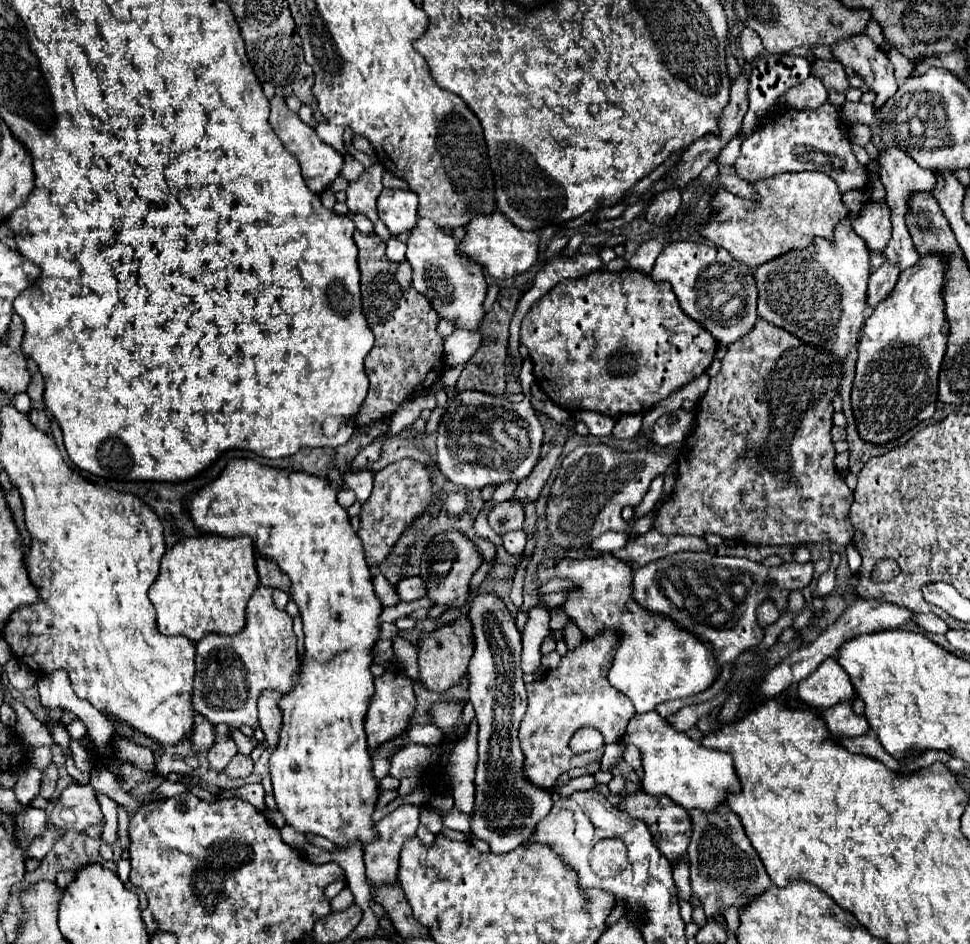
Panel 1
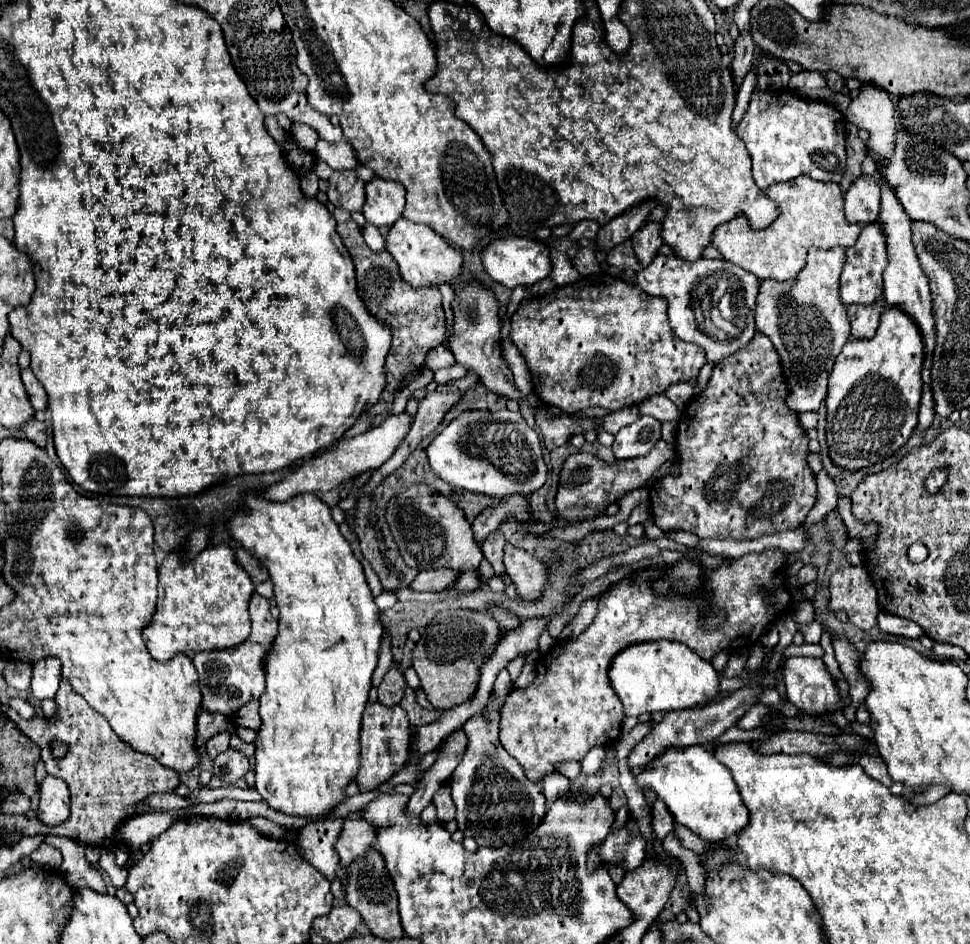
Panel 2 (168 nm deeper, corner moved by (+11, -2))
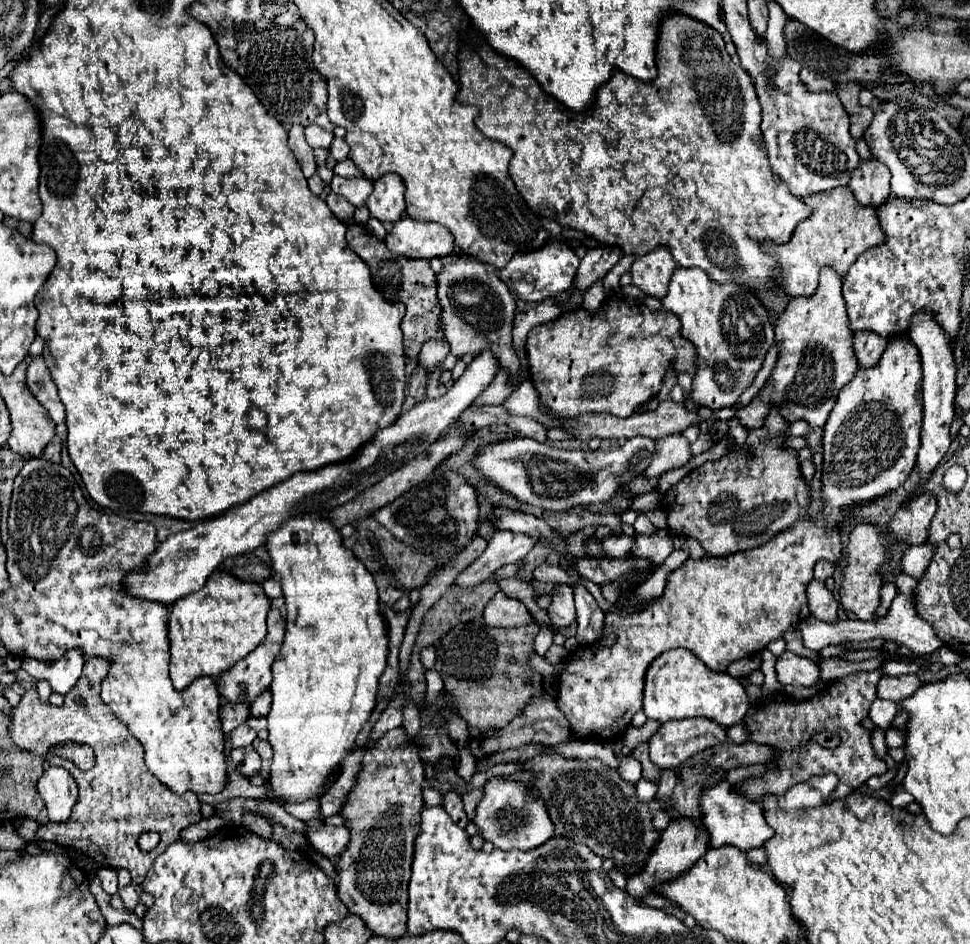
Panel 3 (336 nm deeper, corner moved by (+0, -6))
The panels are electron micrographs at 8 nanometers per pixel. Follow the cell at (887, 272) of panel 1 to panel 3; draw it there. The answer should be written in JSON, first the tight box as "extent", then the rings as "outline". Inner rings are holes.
{"extent":[853,331,887,369],"outline":[[[861,331],[861,333],[855,333],[855,337],[853,337],[855,357],[859,361],[859,367],[865,367],[865,369],[877,365],[885,347],[887,347],[887,341],[875,333]]]}

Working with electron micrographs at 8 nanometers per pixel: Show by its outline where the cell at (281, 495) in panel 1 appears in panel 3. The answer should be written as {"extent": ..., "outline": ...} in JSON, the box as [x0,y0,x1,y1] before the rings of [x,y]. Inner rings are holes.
{"extent":[265,517,387,801],"outline":[[[293,517],[289,521],[285,521],[275,533],[271,533],[267,537],[265,543],[271,559],[273,559],[273,569],[279,575],[281,587],[283,587],[283,597],[285,597],[285,607],[287,607],[287,633],[285,633],[285,643],[283,649],[279,653],[279,657],[273,663],[273,683],[271,683],[271,693],[273,693],[273,703],[271,703],[271,711],[267,713],[267,723],[269,723],[269,743],[273,747],[273,765],[271,765],[271,791],[285,801],[305,801],[311,797],[321,797],[327,789],[325,779],[331,771],[335,771],[339,767],[339,763],[351,753],[351,747],[355,743],[355,737],[359,735],[361,727],[369,721],[371,711],[375,707],[375,695],[377,695],[377,681],[381,677],[381,673],[385,671],[387,665],[387,627],[383,617],[379,615],[379,595],[377,595],[377,587],[373,581],[373,575],[365,569],[363,563],[359,563],[359,559],[355,559],[355,555],[345,549],[341,545],[341,533],[339,529],[335,529],[327,519],[323,517]]]}

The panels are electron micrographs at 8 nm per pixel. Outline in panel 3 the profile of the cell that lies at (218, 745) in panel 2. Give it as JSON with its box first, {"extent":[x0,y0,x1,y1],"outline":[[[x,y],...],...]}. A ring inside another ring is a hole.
{"extent":[231,723,257,747],"outline":[[[243,723],[243,725],[239,725],[239,727],[231,733],[231,745],[233,745],[233,747],[247,747],[247,745],[253,743],[255,737],[257,737],[255,729],[249,727],[247,723]]]}

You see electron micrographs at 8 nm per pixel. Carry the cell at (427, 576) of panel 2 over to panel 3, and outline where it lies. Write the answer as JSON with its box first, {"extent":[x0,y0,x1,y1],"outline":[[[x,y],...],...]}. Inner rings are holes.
{"extent":[457,531,539,587],"outline":[[[495,531],[485,553],[473,561],[457,579],[457,587],[475,587],[477,583],[489,579],[497,569],[507,563],[521,561],[539,541],[535,537],[527,537],[523,533],[513,531]]]}

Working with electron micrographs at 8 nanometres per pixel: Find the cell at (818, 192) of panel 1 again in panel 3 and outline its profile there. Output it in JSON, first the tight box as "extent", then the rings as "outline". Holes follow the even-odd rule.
{"extent":[773,187,885,297],"outline":[[[839,187],[839,189],[831,189],[831,191],[823,191],[823,193],[817,193],[813,197],[807,197],[803,199],[811,209],[813,209],[813,215],[809,219],[805,219],[803,223],[799,223],[793,231],[793,237],[789,243],[785,245],[773,245],[773,257],[779,261],[781,265],[781,279],[785,281],[785,291],[787,295],[791,297],[809,297],[815,293],[817,289],[817,283],[819,283],[819,271],[823,267],[831,267],[837,271],[839,277],[845,277],[845,273],[849,271],[849,267],[855,263],[855,259],[871,249],[871,247],[877,247],[885,241],[885,233],[881,231],[879,227],[879,221],[877,221],[877,213],[875,209],[865,207],[865,205],[859,205],[851,193],[849,187]]]}

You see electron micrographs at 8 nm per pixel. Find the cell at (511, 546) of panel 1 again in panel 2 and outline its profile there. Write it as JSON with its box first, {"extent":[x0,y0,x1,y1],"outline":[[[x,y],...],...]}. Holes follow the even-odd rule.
{"extent":[504,543,546,599],"outline":[[[506,543],[504,547],[504,567],[518,593],[524,599],[534,599],[546,585],[546,567],[522,549]]]}

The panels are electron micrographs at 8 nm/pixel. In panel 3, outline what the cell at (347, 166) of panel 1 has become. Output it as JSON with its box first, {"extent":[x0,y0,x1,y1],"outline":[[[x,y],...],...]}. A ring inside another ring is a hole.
{"extent":[331,139,349,161],"outline":[[[333,139],[333,143],[331,143],[331,155],[333,155],[335,161],[347,159],[347,155],[349,155],[349,145],[345,143],[345,139]]]}

